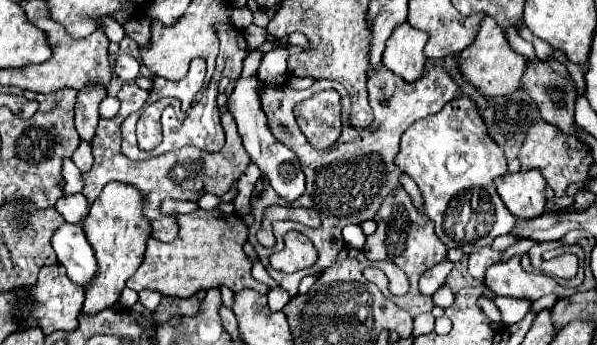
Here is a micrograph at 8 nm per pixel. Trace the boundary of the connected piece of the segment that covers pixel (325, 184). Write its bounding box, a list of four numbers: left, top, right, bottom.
[249,66,459,296]

